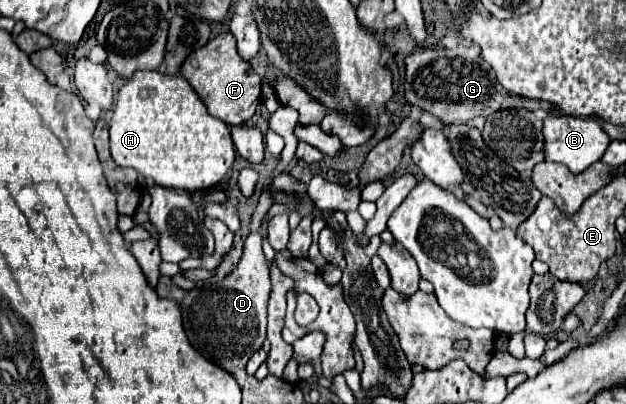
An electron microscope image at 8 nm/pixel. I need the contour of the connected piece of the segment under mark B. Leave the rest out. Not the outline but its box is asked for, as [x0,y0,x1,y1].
[544,115,610,173]

